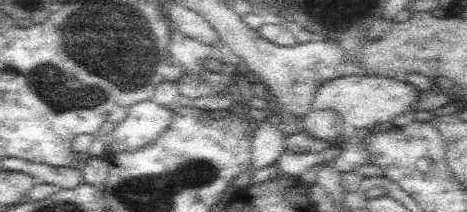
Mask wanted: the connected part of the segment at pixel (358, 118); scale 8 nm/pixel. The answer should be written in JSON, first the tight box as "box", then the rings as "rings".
{"box":[311,74,418,138],"rings":[[[376,74],[341,76],[320,85],[315,94],[311,110],[335,110],[343,123],[343,138],[355,136],[357,130],[373,128],[377,124],[392,122],[396,116],[417,108],[418,87],[406,83],[402,77]]]}

